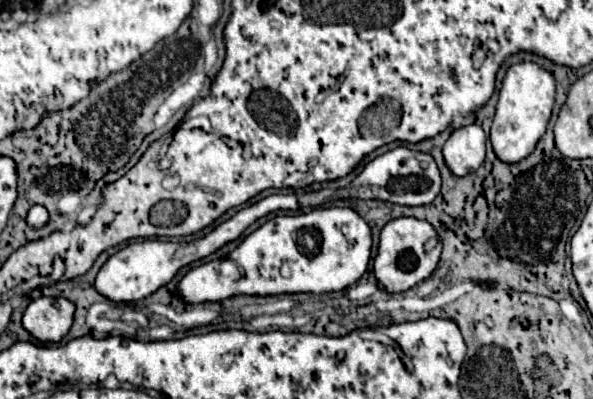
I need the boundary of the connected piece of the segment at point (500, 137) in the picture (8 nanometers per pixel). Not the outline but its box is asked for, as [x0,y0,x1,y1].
[489,62,555,164]

